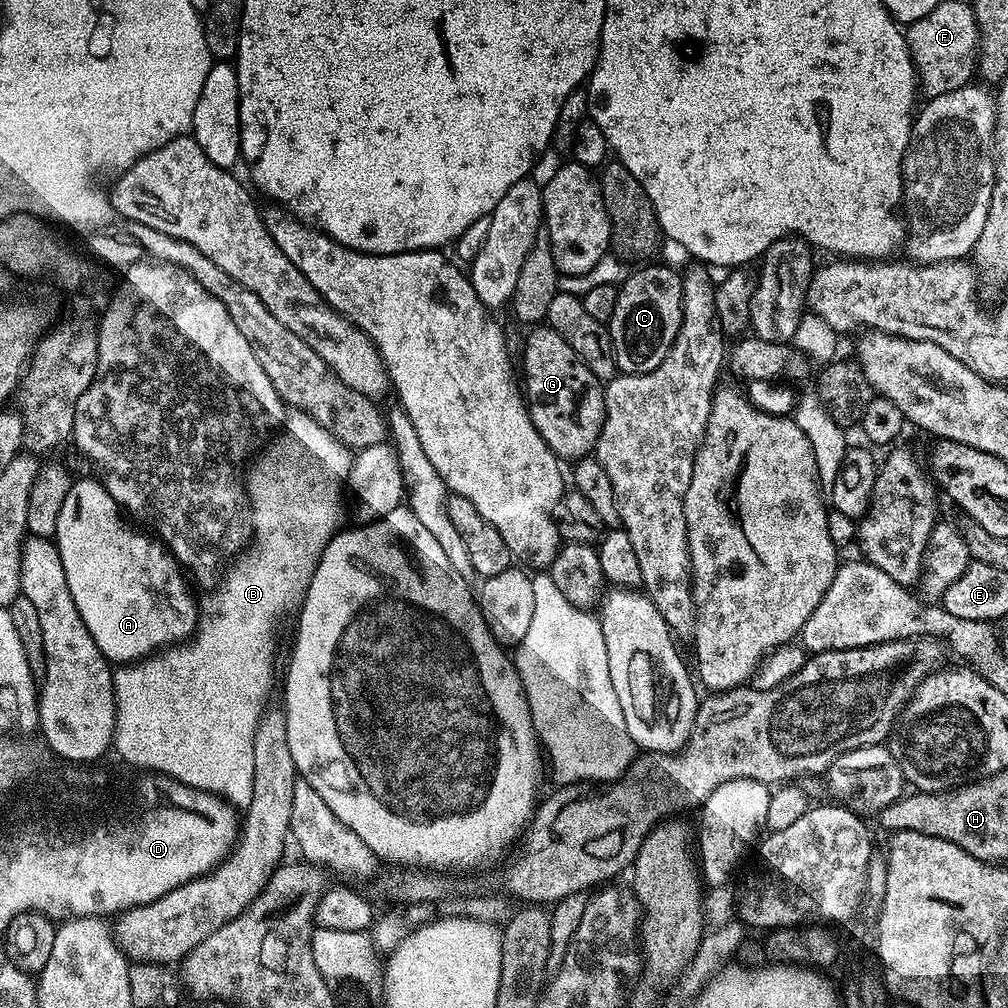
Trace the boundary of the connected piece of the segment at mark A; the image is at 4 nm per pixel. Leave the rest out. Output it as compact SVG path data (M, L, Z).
M76 478L70 486L70 494L66 494L66 502L62 502L54 537L62 558L62 570L66 570L70 598L74 598L74 606L78 606L78 614L82 622L86 622L86 630L90 630L90 638L97 644L98 650L116 666L128 666L161 650L184 644L195 633L198 623L198 611L188 593L182 565L159 539L153 538L147 531L144 533L131 528L127 522L115 498L99 479Z

